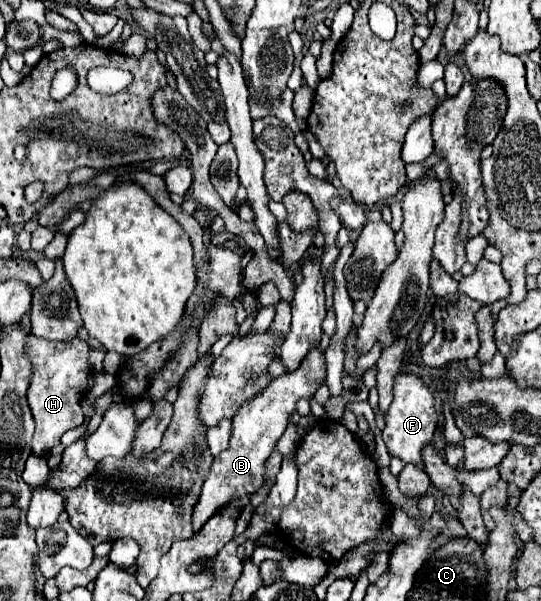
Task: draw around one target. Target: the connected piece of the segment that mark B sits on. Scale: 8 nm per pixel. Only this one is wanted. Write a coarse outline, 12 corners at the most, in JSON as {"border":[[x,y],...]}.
{"border":[[319,347],[233,417],[193,529],[263,485],[297,401],[327,379]]}

